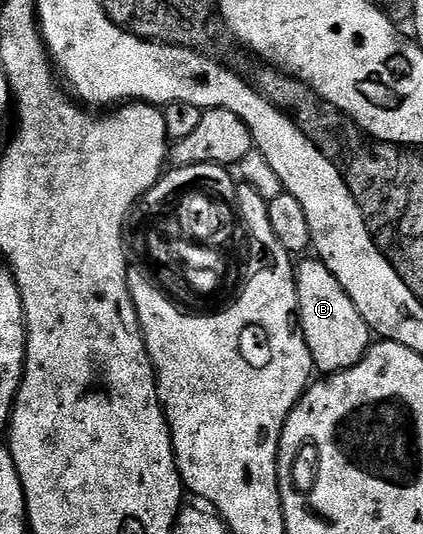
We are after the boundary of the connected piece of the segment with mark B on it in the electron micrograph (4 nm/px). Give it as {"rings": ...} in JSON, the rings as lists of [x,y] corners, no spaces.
{"rings":[[[318,258],[310,259],[304,259],[302,261],[304,264],[300,263],[295,270],[295,285],[297,286],[297,298],[299,299],[299,311],[297,313],[299,328],[302,330],[305,342],[309,346],[309,354],[315,363],[315,372],[319,374],[343,372],[357,362],[361,362],[361,358],[373,343],[373,333],[370,326],[365,322],[365,318],[361,318],[357,306],[353,306],[349,294],[345,294],[341,282],[337,282],[337,278],[333,278],[329,266],[325,266],[322,260]]]}

